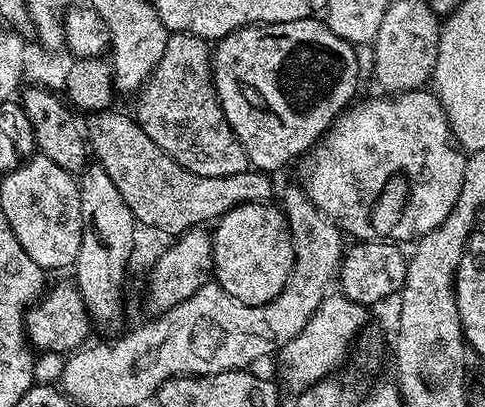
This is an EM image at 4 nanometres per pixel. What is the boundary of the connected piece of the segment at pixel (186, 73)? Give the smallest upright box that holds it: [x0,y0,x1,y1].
[136,32,251,177]

